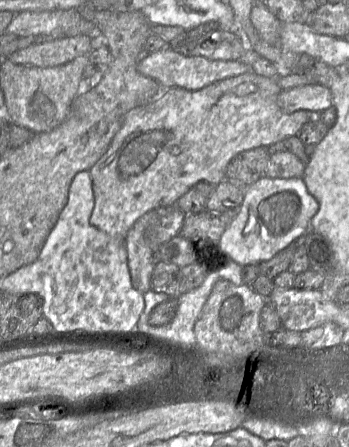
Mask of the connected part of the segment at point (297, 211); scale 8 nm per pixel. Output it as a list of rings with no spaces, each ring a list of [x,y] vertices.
[[[262,177],[244,189],[244,198],[236,218],[227,225],[215,250],[222,258],[240,266],[258,265],[270,260],[300,236],[313,231],[310,221],[319,209],[302,178]]]

